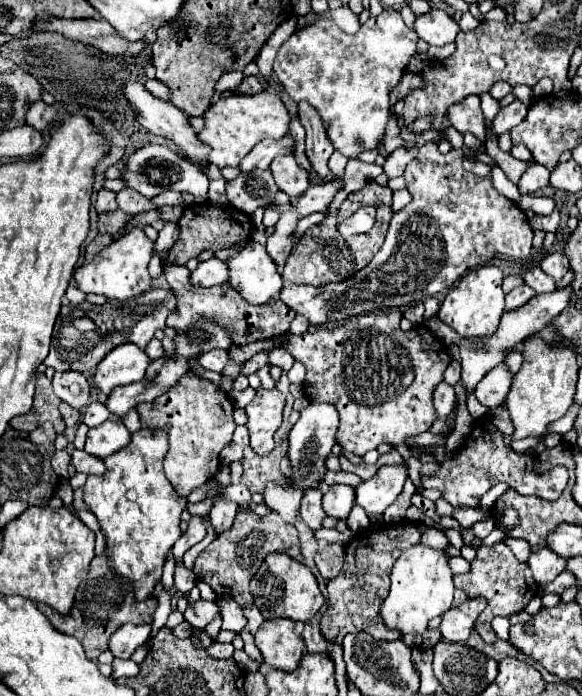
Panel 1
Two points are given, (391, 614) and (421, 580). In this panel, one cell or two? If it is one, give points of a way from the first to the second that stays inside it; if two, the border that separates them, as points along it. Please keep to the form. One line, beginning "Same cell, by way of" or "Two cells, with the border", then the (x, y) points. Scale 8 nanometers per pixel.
Same cell, by way of (404, 598)

